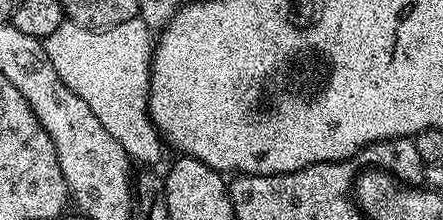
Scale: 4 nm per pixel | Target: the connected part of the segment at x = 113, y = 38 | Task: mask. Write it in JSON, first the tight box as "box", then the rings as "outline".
{"box":[44,17,164,167],"outline":[[[133,17],[111,29],[86,29],[83,25],[63,23],[60,27],[56,27],[56,31],[52,31],[50,37],[45,38],[44,44],[48,51],[48,59],[52,59],[52,67],[56,67],[56,71],[62,77],[62,82],[72,91],[76,91],[76,95],[80,95],[80,99],[84,99],[84,103],[88,103],[88,107],[92,107],[92,115],[96,115],[96,119],[100,119],[100,123],[104,123],[104,131],[108,131],[108,135],[112,135],[116,139],[116,143],[120,143],[120,147],[124,147],[124,151],[130,156],[131,162],[143,161],[146,164],[143,166],[150,167],[153,166],[150,165],[153,161],[161,159],[164,141],[158,128],[154,126],[154,121],[150,118],[150,58],[154,56],[156,41],[152,36],[152,30],[142,22],[141,17]]]}

